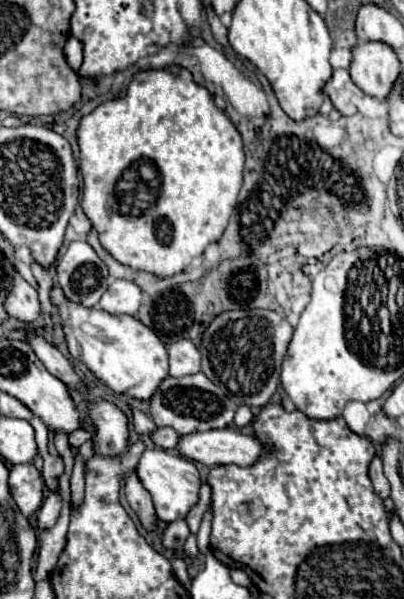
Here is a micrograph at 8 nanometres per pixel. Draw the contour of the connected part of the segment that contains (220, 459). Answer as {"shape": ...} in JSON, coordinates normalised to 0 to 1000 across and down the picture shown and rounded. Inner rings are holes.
{"shape":[[[532,716],[502,723],[473,723],[443,733],[443,756],[502,776],[626,776],[646,756],[651,740],[631,726],[606,726],[592,716]]]}

